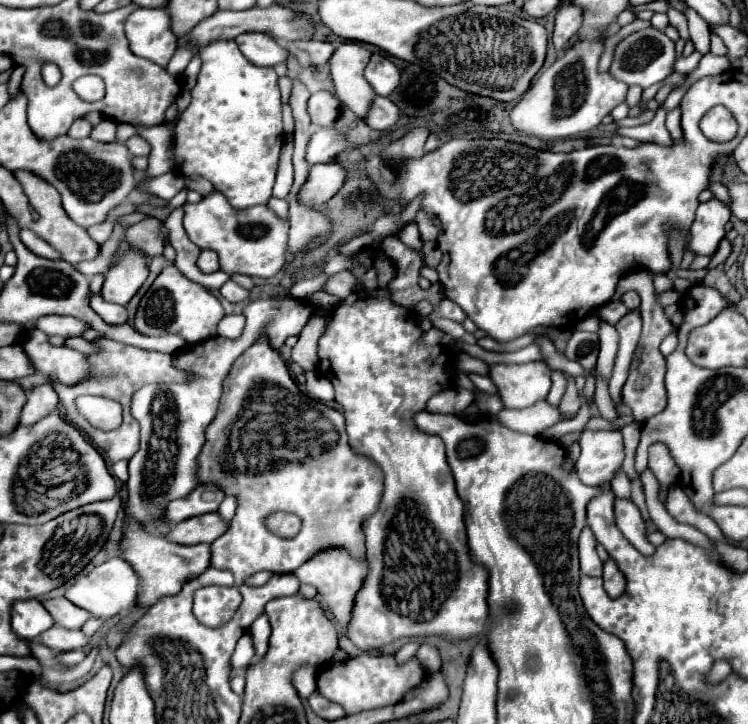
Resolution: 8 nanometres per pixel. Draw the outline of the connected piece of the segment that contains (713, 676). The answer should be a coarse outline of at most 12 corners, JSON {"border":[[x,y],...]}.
{"border":[[718,659],[712,667],[708,681],[718,683],[730,671],[726,659]]}

